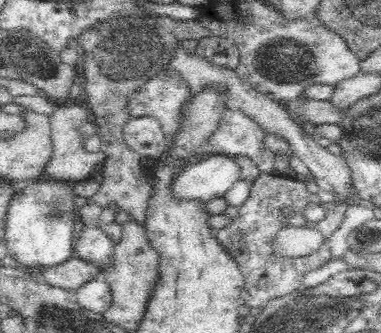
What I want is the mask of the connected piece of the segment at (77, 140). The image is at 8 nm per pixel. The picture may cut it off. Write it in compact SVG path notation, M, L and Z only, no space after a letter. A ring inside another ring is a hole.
M69 100L68 103L57 105L57 108L49 115L50 119L50 138L53 146L52 155L44 168L44 175L58 181L70 181L72 183L87 180L96 163L105 159L105 153L89 152L85 148L86 140L79 128L87 122L93 121L94 117L88 106L80 100Z

